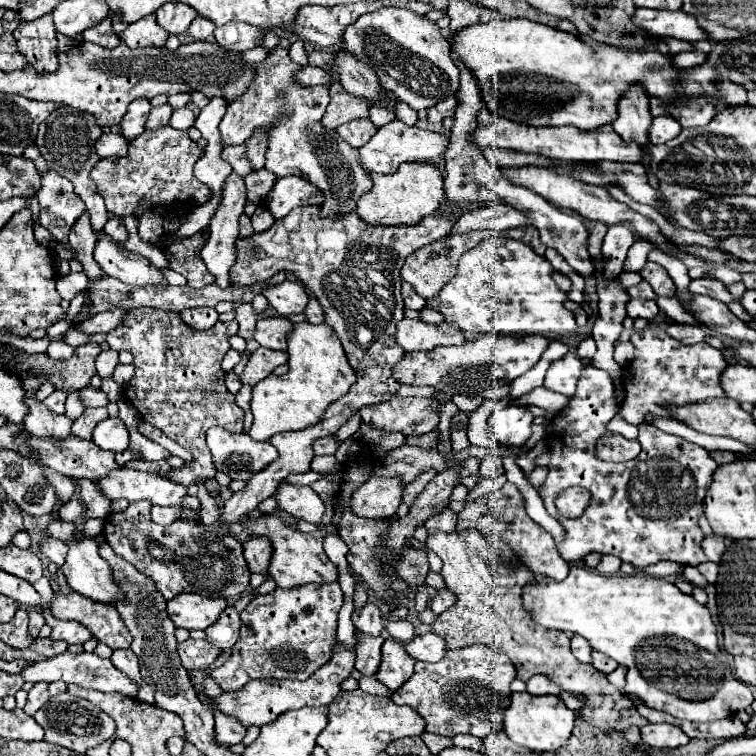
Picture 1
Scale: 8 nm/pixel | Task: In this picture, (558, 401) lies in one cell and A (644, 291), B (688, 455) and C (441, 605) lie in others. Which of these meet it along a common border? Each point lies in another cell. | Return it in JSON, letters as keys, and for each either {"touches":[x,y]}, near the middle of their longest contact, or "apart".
{"A":"apart","B":{"touches":[563,406]},"C":"apart"}

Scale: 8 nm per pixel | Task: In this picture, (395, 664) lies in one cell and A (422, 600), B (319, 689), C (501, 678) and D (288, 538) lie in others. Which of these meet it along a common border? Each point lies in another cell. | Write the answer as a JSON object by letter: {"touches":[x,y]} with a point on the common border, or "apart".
{"A":"apart","B":"apart","C":{"touches":[408,679]},"D":"apart"}

